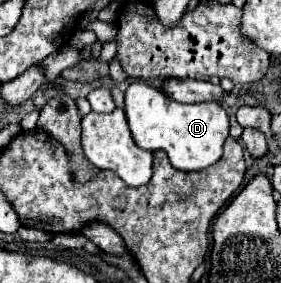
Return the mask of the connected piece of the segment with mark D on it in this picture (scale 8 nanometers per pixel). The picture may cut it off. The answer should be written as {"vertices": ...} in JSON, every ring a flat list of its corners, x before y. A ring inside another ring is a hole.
{"vertices":[[135,81,125,91,125,117,131,129,131,135,135,143,141,149,157,151,163,149,171,157,171,165,179,171,199,171,209,165,213,165,223,155,223,143,229,135,229,119,227,111,219,103,177,103,169,95,165,95,161,89,151,87,143,81]]}

